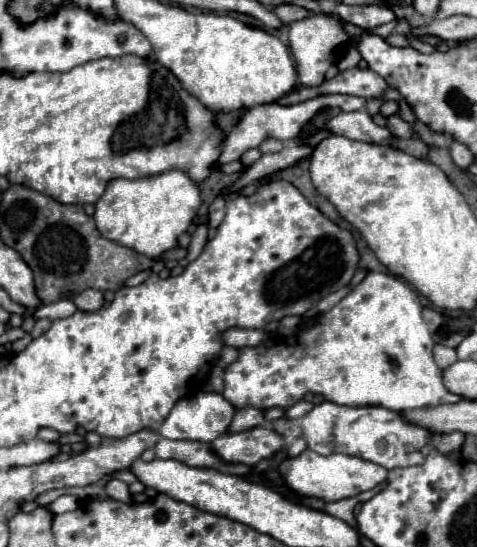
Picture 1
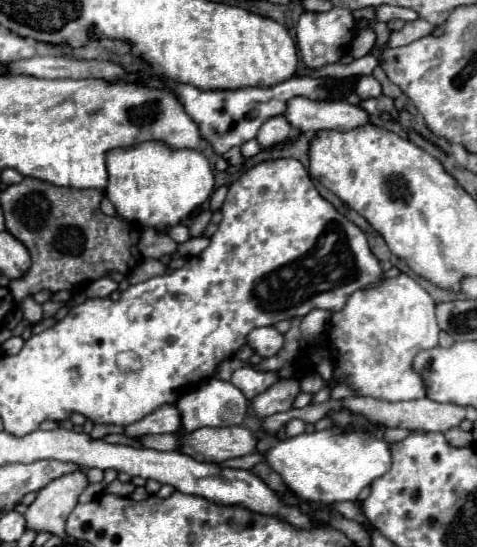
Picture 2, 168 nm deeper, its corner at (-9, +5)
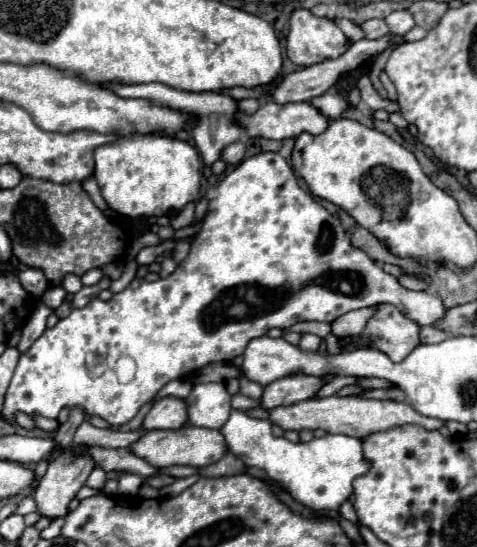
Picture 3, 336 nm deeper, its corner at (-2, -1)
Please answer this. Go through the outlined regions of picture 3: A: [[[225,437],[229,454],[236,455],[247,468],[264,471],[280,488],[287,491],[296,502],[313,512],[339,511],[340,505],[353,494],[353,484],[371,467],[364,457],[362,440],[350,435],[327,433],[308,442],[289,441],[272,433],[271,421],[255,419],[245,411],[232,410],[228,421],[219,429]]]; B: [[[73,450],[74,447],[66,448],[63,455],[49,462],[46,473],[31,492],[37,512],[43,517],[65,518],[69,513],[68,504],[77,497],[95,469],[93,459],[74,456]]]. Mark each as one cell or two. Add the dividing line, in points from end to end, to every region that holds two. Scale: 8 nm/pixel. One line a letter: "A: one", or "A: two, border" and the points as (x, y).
A: one
B: one

